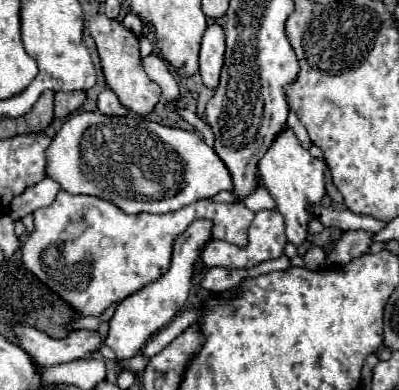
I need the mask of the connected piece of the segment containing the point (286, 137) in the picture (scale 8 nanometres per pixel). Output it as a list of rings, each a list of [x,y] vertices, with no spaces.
[[[285,128],[275,138],[271,148],[259,162],[259,178],[261,178],[263,186],[267,188],[267,192],[273,196],[277,210],[285,218],[287,242],[291,242],[295,246],[307,242],[307,238],[309,238],[309,222],[315,218],[315,214],[311,212],[311,206],[321,204],[323,198],[327,196],[325,178],[323,178],[325,168],[327,168],[325,162],[319,158],[313,158],[309,154],[309,150],[305,150],[297,142],[297,138],[293,136],[293,132],[289,128]]]

